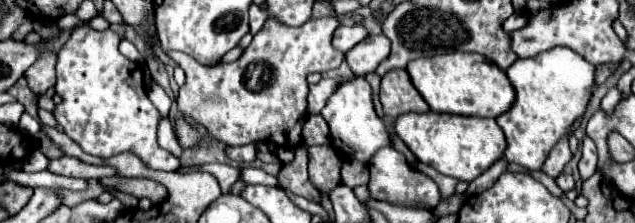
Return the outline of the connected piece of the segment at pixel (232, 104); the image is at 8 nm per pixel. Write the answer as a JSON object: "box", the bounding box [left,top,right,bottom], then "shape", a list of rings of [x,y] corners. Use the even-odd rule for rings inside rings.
{"box":[167,18,344,148],"shape":[[[270,18],[244,54],[230,64],[202,66],[180,51],[167,53],[186,72],[186,84],[178,92],[178,110],[186,120],[204,126],[210,140],[224,144],[268,140],[278,148],[298,146],[302,142],[302,118],[308,116],[306,76],[338,68],[344,60],[344,54],[332,48],[338,24],[336,18],[312,18],[304,26],[292,28]]]}

